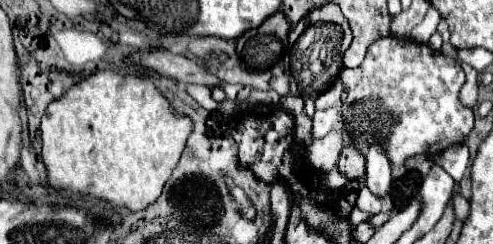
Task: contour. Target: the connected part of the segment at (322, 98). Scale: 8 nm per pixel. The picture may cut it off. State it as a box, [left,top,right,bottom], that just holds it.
[317,79,345,109]

